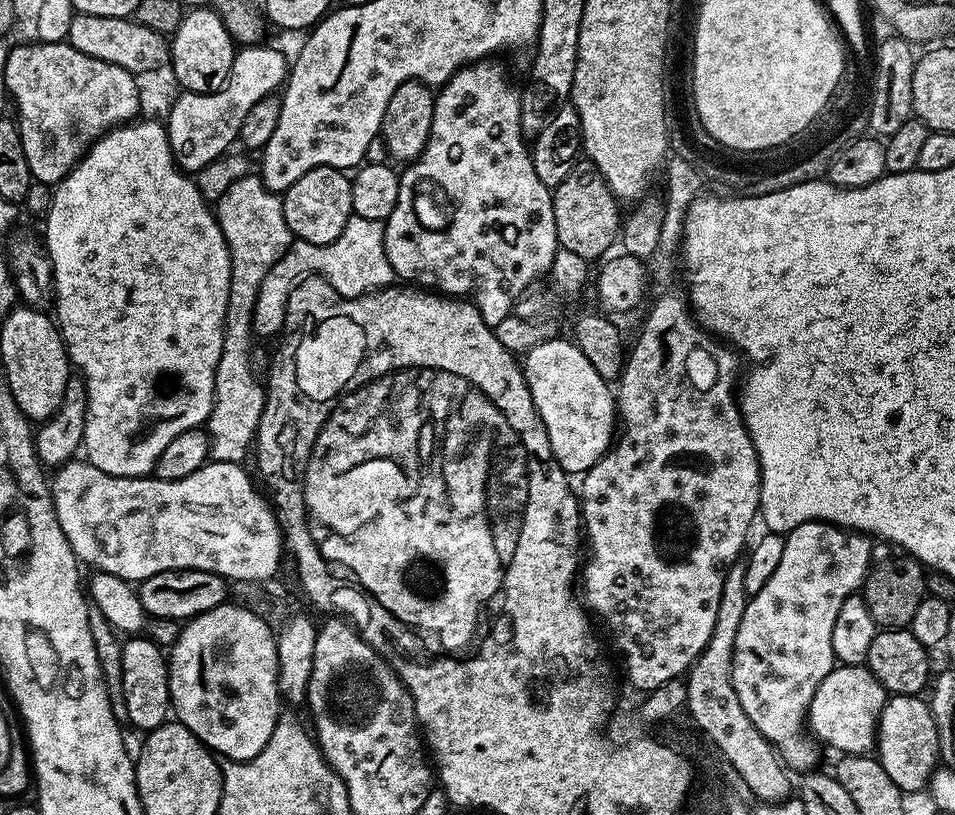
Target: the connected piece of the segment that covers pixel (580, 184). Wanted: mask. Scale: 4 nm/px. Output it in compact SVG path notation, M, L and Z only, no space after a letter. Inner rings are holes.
M577 163L576 168L566 174L563 182L552 192L552 205L559 247L589 262L599 261L613 251L612 244L614 248L622 227L622 204L592 163Z

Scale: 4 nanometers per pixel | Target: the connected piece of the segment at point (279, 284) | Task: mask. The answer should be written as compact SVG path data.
M352 215L346 222L342 234L329 244L315 244L305 240L293 239L291 246L270 266L270 274L262 278L262 286L258 286L258 298L252 311L253 337L272 336L284 327L288 299L296 289L296 285L306 276L320 276L339 296L347 300L355 300L357 296L366 296L369 292L378 292L381 288L393 287L397 279L396 271L390 266L390 258L386 258L384 245L384 221L371 220Z

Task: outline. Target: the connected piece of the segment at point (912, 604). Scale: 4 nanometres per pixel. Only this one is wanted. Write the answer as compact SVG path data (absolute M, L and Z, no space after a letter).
M887 542L877 543L873 547L862 595L877 629L908 628L911 625L914 613L918 610L918 602L922 602L926 595L925 575L924 565L908 555L903 548Z

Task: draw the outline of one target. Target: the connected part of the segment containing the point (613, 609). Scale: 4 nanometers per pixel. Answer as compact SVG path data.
M668 290L665 296L660 296L652 304L652 309L648 312L648 317L644 320L644 329L640 332L640 337L636 340L636 345L631 346L630 351L627 353L626 361L623 366L623 372L619 376L618 386L615 389L614 395L616 397L616 410L618 413L619 428L618 435L615 437L614 443L609 448L606 455L598 461L596 465L589 472L583 473L582 479L584 480L578 484L578 499L580 501L580 511L582 513L582 528L586 533L586 559L582 564L582 584L584 580L584 596L582 592L582 603L589 613L597 621L601 620L602 623L608 627L608 632L612 635L612 644L620 651L620 656L624 659L624 668L628 671L628 680L636 688L641 688L641 693L651 693L653 689L662 686L663 683L670 682L671 679L676 677L683 677L687 673L688 669L692 667L694 661L699 658L702 649L710 642L710 634L714 634L714 622L718 618L718 598L722 598L722 582L724 581L724 574L728 571L729 567L737 563L740 551L743 553L744 539L748 536L748 531L752 528L752 519L757 519L760 511L760 463L758 462L758 454L754 450L754 442L750 438L747 428L744 426L744 419L740 413L740 406L738 403L738 376L736 380L736 371L739 370L742 360L739 355L731 347L725 346L717 337L709 334L705 329L701 328L699 323L693 319L694 313L690 307L689 301L685 299L683 295L680 296L676 292L670 292L674 290Z

